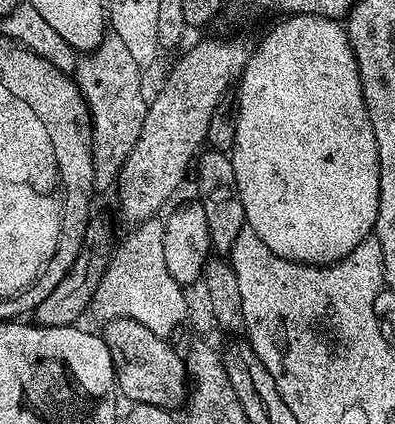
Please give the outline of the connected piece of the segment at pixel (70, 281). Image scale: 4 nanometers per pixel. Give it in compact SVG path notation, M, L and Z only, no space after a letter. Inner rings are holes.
M93 218L83 228L84 248L80 256L72 263L72 268L60 279L57 287L48 291L48 296L37 302L34 312L34 322L38 327L71 327L81 322L80 318L86 315L91 308L94 289L102 281L102 277L108 268L108 260L112 258L114 250L114 239L112 243L112 227L104 219Z

